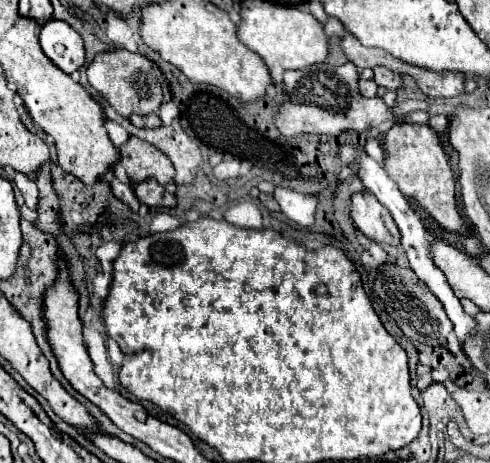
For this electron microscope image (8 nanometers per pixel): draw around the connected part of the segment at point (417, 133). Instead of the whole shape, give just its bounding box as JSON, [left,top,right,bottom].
[384,124,468,234]

